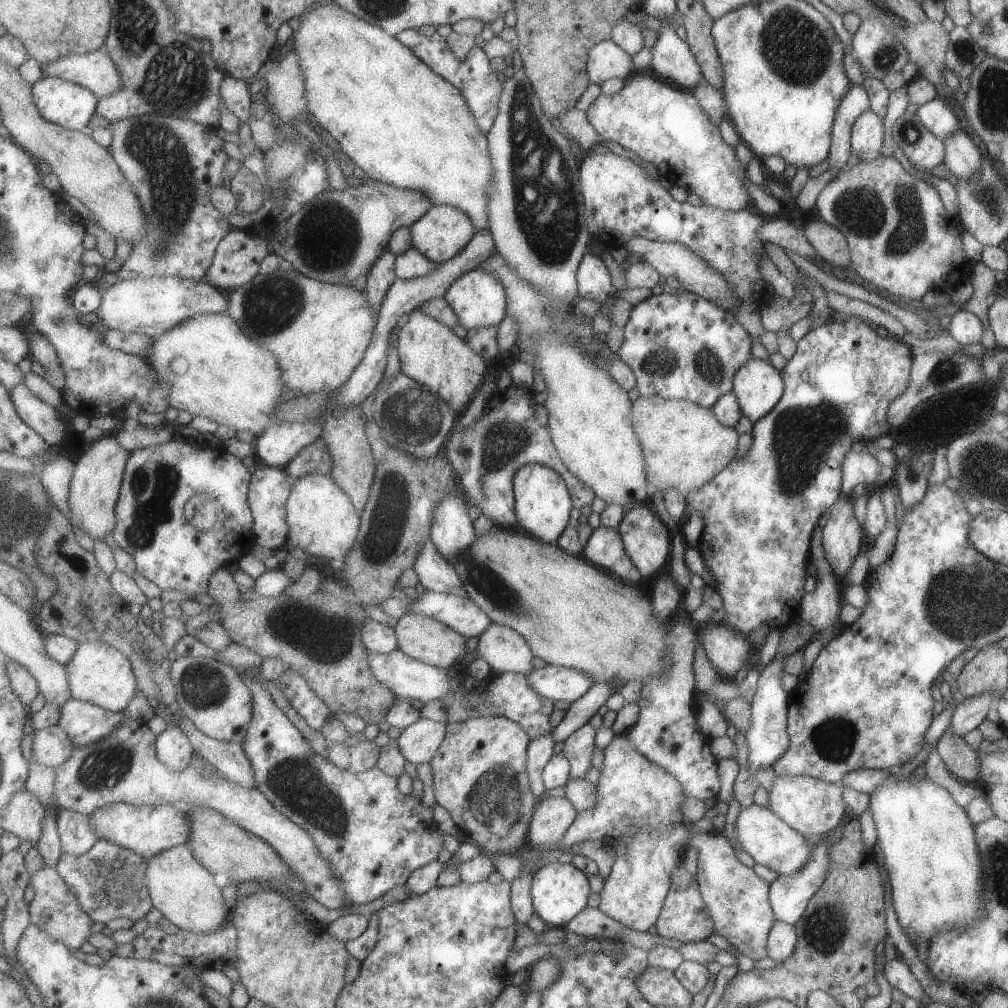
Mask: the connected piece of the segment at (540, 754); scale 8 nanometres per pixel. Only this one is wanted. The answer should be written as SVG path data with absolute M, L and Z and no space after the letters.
M548 732L542 738L534 738L529 748L530 762L528 762L528 770L530 770L530 778L536 796L540 800L548 794L547 784L545 782L545 770L551 760L556 756L556 744L558 740L554 738L554 732Z

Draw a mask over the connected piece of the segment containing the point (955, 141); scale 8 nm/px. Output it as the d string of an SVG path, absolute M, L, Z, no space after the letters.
M958 130L944 144L946 148L944 163L959 180L970 180L974 174L980 172L984 157L964 130Z

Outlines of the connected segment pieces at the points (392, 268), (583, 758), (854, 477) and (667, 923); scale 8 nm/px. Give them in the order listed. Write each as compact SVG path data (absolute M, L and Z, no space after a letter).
M386 251L384 256L376 262L376 266L374 266L372 274L370 274L367 292L376 312L382 312L390 289L399 279L396 270L397 258L398 255L395 252Z
M588 722L572 734L567 740L564 752L573 764L572 780L586 779L586 773L590 770L590 758L594 752L594 734L596 730Z
M866 449L860 452L850 450L842 462L843 485L841 490L844 496L849 496L846 500L853 498L853 490L857 484L868 486L880 484L880 470L882 470L882 464L867 453Z
M681 861L672 876L670 876L670 888L664 906L660 911L660 916L655 922L657 933L670 940L685 941L704 941L714 933L714 922L708 912L708 906L703 900L699 889L697 877L686 870Z

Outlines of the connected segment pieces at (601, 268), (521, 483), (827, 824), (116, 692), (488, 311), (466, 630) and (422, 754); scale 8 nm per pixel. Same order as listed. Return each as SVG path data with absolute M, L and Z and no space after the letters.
M589 252L584 255L578 269L578 292L581 297L596 302L606 302L604 298L610 296L612 284L614 284L613 274L609 268L606 268L606 265L602 258L598 258L598 255L590 254Z
M526 464L516 476L515 488L518 516L525 531L541 541L556 545L573 522L575 508L573 493L564 476L556 468L544 464Z
M776 776L769 794L769 809L790 828L805 837L831 832L849 810L842 796L842 786L810 776Z
M83 642L78 650L78 654L74 656L74 660L68 665L70 670L70 684L72 684L72 692L76 699L82 699L98 706L104 707L105 709L114 712L124 712L130 702L134 700L136 692L139 687L138 677L134 670L133 660L130 660L129 656L126 656L125 652L118 650L115 646L112 646L107 642Z
M477 268L459 278L451 286L445 297L458 313L462 326L465 326L468 330L500 326L508 316L510 300L508 300L506 285L498 278L498 274L494 274L486 268Z
M429 589L419 594L418 598L412 599L410 613L430 616L445 622L467 638L481 637L493 622L473 598L438 593Z
M422 718L404 729L399 742L406 758L414 764L431 763L446 740L448 726L443 722Z

